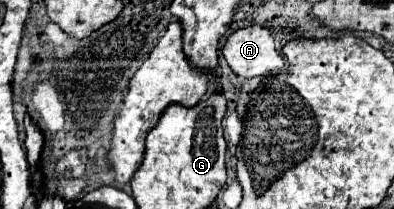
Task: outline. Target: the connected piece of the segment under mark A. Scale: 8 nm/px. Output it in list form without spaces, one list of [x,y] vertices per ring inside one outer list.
[[[248,25],[234,31],[226,39],[222,55],[226,57],[232,71],[246,79],[260,77],[284,67],[284,61],[274,47],[270,31],[260,25]]]

